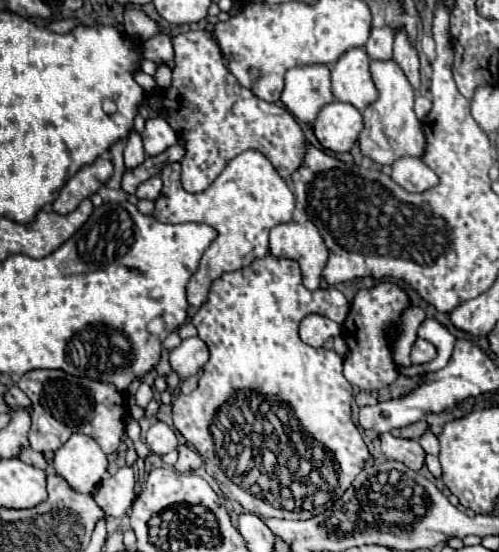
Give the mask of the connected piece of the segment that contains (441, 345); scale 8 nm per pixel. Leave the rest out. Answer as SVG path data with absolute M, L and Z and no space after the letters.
M425 319L418 329L418 337L425 339L436 347L437 359L425 365L411 365L411 367L401 367L399 371L403 375L411 375L411 377L419 377L423 371L437 371L441 367L447 365L451 353L453 353L453 345L455 345L455 335L451 333L449 327L445 327L443 323L439 323L437 319Z

